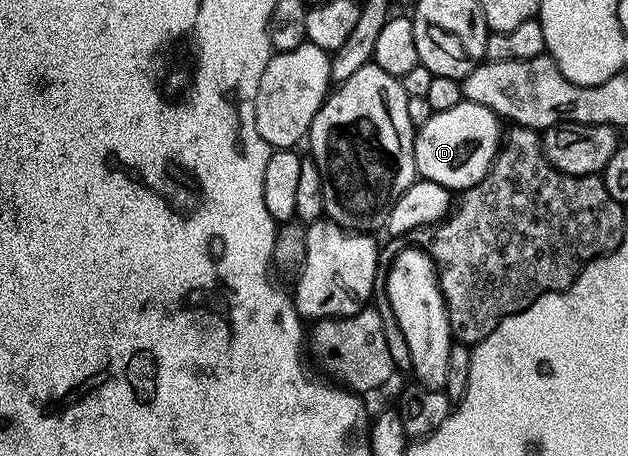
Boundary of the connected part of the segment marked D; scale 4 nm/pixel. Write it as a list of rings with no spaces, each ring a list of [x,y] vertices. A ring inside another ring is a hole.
[[[461,100],[449,111],[433,113],[415,134],[415,171],[450,191],[471,189],[491,170],[501,148],[501,119],[481,103]]]

